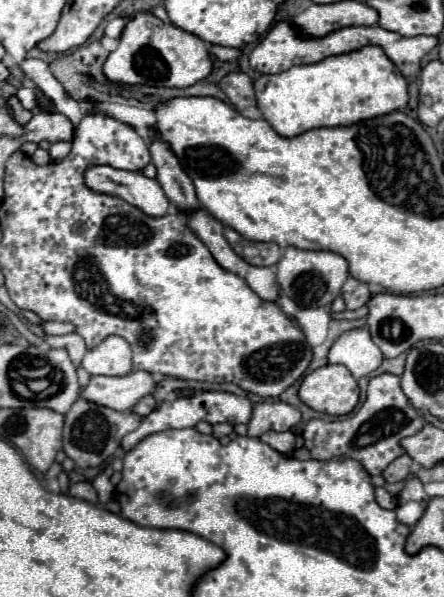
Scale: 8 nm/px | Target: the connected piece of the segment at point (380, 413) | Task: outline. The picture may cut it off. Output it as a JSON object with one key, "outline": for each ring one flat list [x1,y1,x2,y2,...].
{"outline":[[378,375,368,385,368,395,362,407,350,415,340,417,334,421,310,419,304,429,304,447,310,451,312,459,316,461,330,461,330,459,356,459,364,465,368,475,380,475,388,463,396,457,404,455,404,449,398,445,402,437,414,435,422,429,422,419,418,411,406,405,408,399,400,389,400,377,396,375]]}

